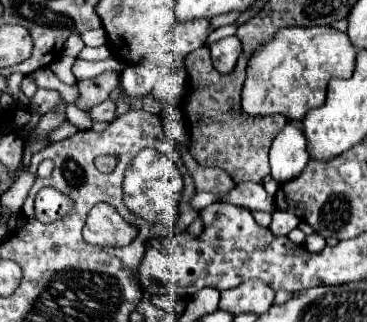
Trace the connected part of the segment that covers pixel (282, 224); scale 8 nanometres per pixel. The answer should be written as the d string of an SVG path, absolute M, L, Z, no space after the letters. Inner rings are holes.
M276 211L272 217L272 223L270 223L270 231L274 235L288 235L298 225L300 225L300 219L296 215L286 213L286 211Z

